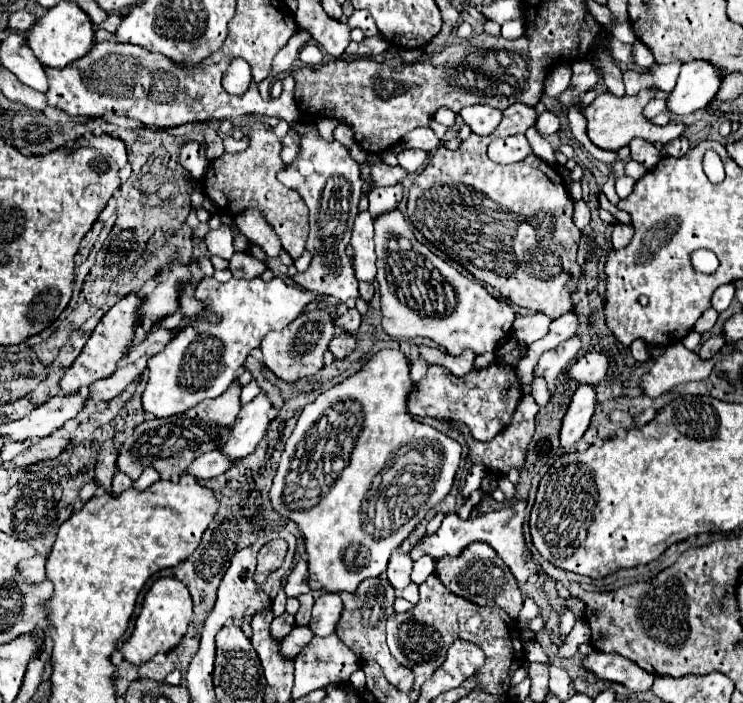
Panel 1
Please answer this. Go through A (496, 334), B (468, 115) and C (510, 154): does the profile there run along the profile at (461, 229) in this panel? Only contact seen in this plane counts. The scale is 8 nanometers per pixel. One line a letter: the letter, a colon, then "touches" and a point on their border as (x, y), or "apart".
A: touches (408, 221)
B: touches (493, 130)
C: touches (503, 138)

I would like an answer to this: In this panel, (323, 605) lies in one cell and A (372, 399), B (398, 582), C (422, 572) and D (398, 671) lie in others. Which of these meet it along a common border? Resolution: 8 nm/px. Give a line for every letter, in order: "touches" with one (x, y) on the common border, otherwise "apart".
A: touches (329, 592)
B: apart
C: apart
D: touches (341, 612)

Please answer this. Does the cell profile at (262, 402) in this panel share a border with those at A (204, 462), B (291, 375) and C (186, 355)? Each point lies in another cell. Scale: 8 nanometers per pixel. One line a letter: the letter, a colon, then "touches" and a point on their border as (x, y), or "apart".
A: touches (225, 456)
B: apart
C: apart

